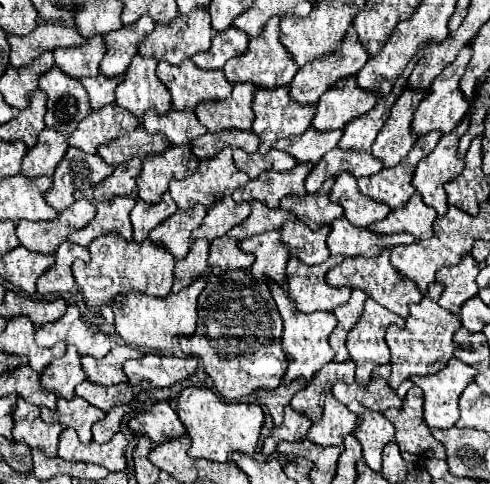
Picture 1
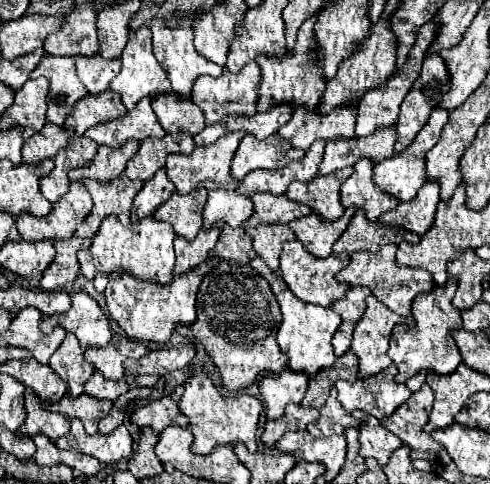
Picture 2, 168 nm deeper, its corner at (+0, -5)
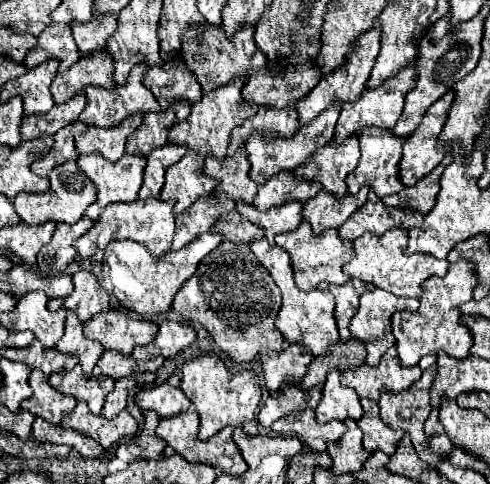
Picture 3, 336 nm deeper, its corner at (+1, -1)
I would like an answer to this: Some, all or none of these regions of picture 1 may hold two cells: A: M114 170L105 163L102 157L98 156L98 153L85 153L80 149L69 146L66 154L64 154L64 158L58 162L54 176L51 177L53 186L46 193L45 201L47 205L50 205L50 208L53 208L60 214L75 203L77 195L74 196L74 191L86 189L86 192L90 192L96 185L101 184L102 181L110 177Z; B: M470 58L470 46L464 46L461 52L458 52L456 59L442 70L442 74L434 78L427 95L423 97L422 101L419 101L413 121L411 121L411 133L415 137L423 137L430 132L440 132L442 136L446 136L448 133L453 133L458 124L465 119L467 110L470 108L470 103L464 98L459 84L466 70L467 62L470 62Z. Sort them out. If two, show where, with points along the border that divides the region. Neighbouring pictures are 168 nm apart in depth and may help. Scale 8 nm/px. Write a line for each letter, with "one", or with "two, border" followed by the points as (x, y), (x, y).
A: one
B: one

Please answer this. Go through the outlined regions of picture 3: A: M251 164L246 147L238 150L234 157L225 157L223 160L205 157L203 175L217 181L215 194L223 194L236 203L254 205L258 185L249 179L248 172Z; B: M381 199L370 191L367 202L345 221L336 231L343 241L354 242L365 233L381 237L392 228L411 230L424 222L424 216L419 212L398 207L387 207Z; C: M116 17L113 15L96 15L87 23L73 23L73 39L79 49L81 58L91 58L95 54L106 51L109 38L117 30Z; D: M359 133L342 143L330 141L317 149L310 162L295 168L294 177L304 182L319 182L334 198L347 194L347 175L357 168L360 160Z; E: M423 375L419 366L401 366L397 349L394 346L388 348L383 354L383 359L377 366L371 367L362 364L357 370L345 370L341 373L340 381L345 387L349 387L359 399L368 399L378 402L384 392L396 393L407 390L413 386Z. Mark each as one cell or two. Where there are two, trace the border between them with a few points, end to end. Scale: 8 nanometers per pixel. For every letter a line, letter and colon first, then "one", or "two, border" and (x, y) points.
A: one
B: one
C: one
D: one
E: one

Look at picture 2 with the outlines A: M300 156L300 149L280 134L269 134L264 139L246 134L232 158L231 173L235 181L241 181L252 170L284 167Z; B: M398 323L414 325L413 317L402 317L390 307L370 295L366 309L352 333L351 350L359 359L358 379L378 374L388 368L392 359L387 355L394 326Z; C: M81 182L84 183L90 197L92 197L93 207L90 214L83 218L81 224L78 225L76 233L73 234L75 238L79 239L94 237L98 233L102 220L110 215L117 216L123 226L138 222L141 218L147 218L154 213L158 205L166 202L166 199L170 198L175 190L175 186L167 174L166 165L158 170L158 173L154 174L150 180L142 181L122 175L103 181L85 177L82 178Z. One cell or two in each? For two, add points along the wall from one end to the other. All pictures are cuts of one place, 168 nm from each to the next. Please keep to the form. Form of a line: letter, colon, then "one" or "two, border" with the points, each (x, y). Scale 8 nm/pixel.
A: one
B: one
C: two, border (144, 181), (132, 200), (130, 208), (130, 219), (132, 221)

